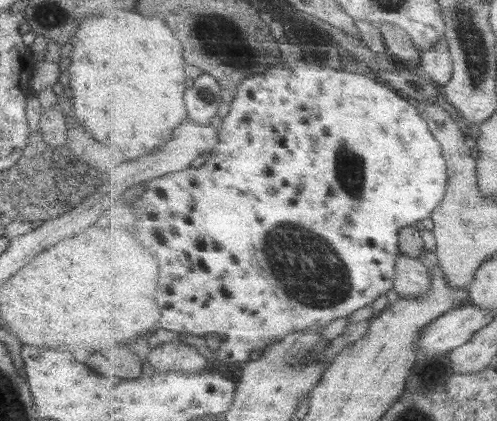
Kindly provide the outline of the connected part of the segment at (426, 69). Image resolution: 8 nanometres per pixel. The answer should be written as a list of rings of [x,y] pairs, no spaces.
[[[444,36],[433,49],[422,53],[419,70],[442,88],[452,79],[454,73],[453,62],[448,41]]]

